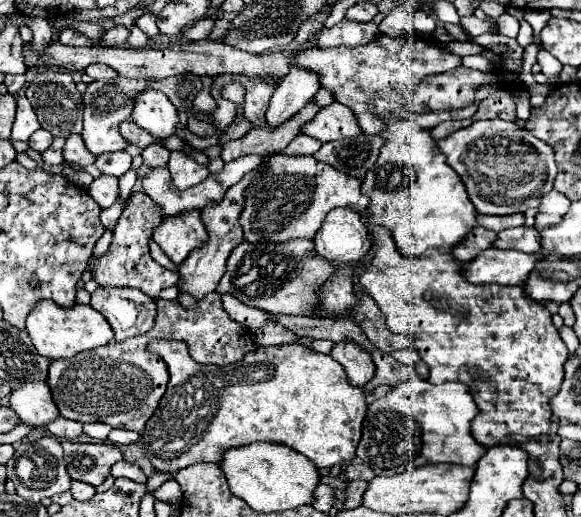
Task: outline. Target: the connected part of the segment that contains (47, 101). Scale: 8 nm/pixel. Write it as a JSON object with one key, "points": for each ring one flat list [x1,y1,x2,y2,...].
{"points":[[39,68,29,70,25,84,25,96,33,104,33,110,39,118,41,128,49,130,57,138,67,138,69,134,81,134,83,130,83,100,81,94,75,88,71,72,59,70,59,68]]}

